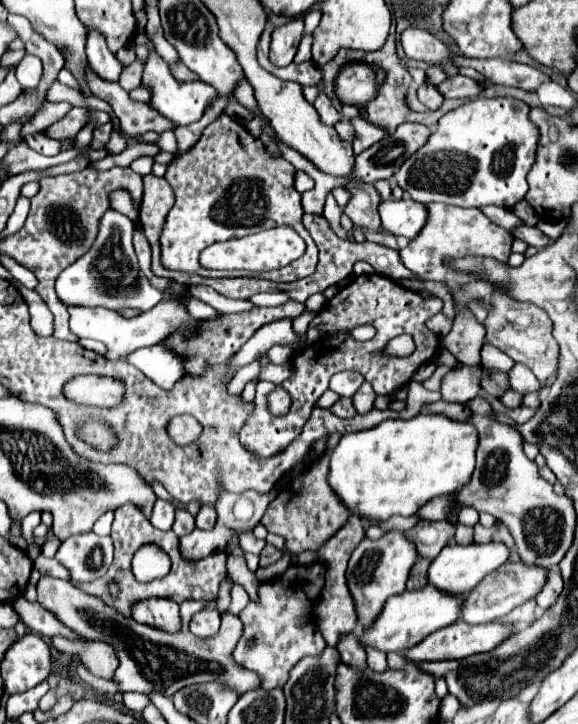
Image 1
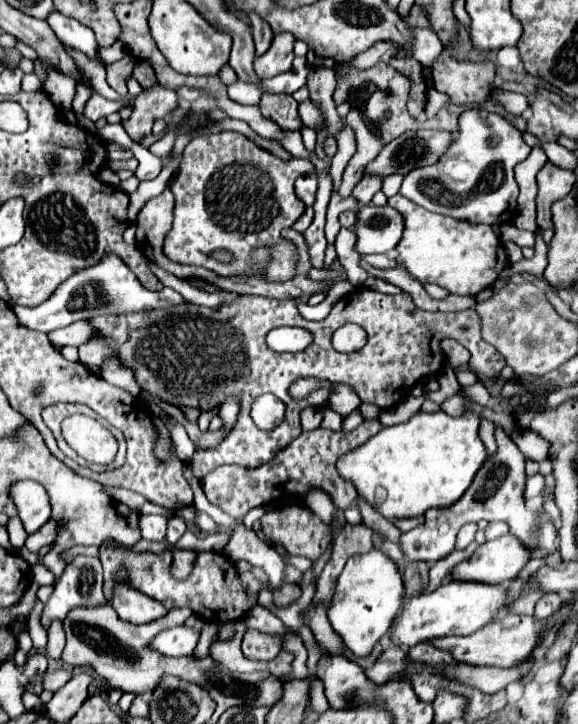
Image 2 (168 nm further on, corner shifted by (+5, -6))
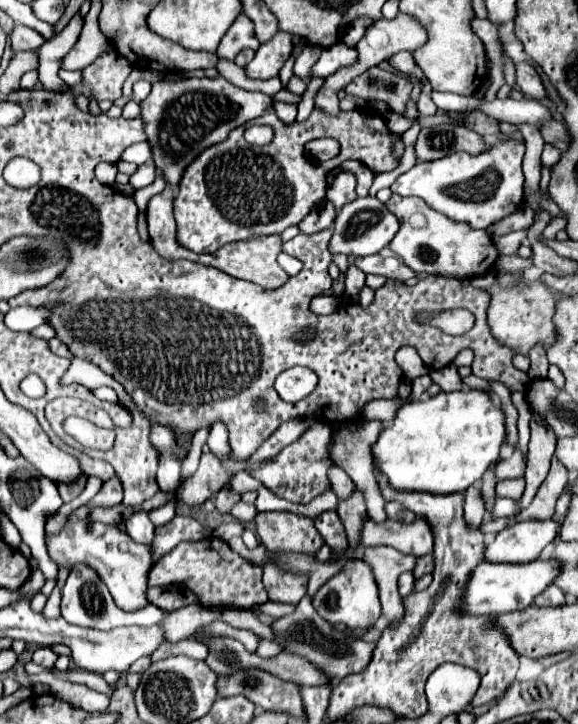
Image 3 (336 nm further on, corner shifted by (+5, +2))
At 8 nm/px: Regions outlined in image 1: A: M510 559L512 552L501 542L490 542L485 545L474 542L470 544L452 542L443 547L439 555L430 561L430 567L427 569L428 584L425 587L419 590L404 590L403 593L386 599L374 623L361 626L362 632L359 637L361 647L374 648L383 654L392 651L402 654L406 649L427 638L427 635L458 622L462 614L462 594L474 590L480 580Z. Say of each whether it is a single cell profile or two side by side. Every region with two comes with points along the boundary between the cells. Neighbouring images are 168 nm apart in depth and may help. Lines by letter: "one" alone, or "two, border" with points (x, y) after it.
A: two, border (427, 584), (431, 584), (450, 594), (461, 595)

